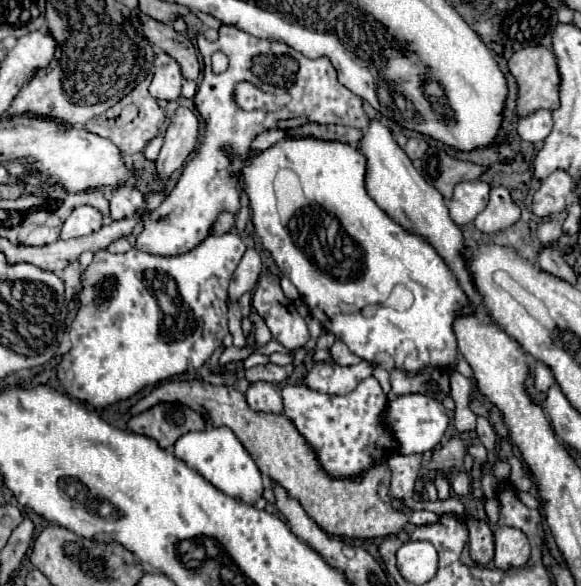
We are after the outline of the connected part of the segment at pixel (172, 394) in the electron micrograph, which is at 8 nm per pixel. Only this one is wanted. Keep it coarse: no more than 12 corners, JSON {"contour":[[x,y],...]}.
{"contour":[[169,380],[131,406],[179,402],[227,426],[263,476],[331,536],[385,538],[407,524],[387,460],[331,478],[283,414],[233,386]]}

